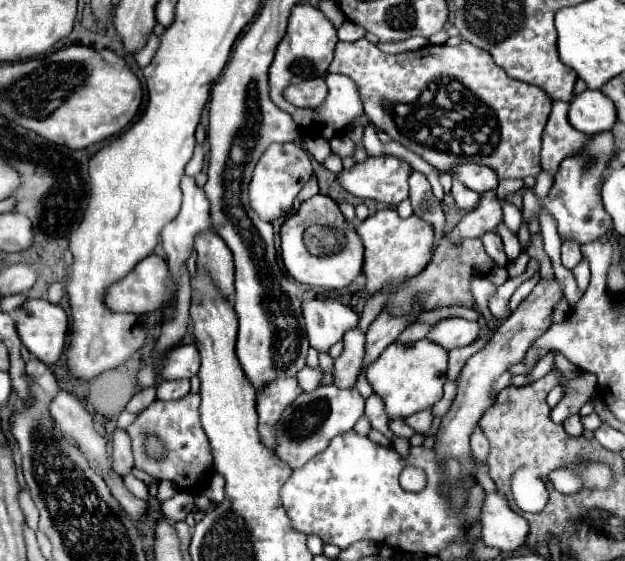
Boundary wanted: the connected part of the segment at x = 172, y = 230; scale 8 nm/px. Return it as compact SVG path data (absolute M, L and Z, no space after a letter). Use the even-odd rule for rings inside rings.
M184 176L182 194L182 208L178 216L162 230L166 260L176 284L180 280L180 266L186 264L190 252L194 250L194 236L210 228L210 204L204 196L204 188L196 186L192 176Z

